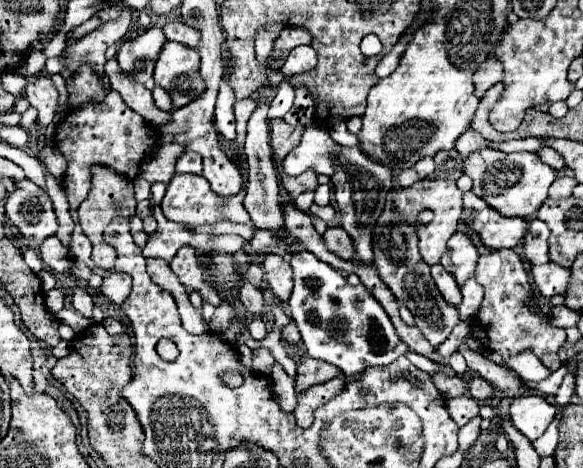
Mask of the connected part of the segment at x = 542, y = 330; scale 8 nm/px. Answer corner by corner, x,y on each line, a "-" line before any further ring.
492,250
490,254
482,254
476,268
476,282
484,286
486,294
480,312
476,314
480,324
472,324
472,334
478,340
484,340
490,350
508,358
530,348
540,358
542,354
558,352
562,348
566,332
548,324
548,318
542,312
538,316
526,306
532,300
528,272
514,250

